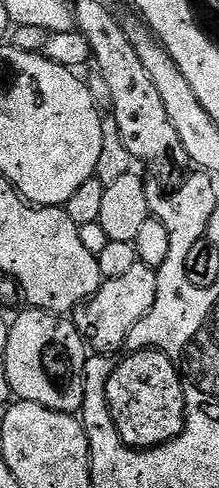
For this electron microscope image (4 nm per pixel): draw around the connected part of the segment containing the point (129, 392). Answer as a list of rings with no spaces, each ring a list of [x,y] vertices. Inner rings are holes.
[[[137,349],[116,364],[107,384],[107,406],[119,438],[130,449],[156,449],[183,434],[187,400],[179,369],[160,349]]]

